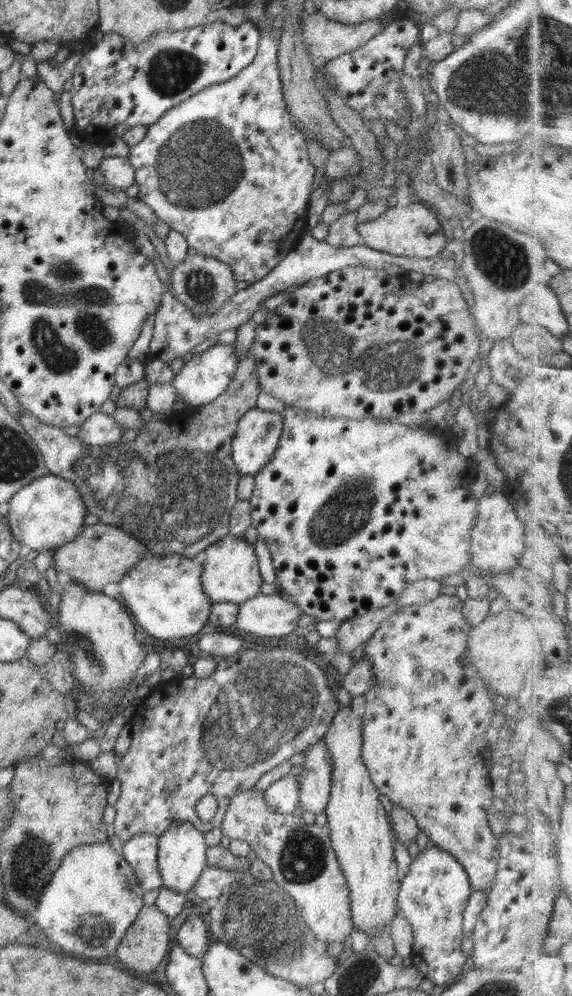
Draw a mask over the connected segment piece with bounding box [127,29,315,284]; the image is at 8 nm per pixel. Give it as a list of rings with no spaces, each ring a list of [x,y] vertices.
[[[259,29],[257,53],[254,62],[236,77],[220,84],[208,85],[208,89],[200,90],[192,98],[174,106],[162,115],[155,124],[147,127],[146,135],[141,142],[130,147],[127,159],[135,172],[135,183],[138,187],[140,202],[144,202],[158,219],[169,224],[174,230],[182,233],[190,248],[210,258],[217,258],[227,264],[238,281],[245,280],[250,284],[262,280],[298,243],[307,228],[308,199],[311,197],[312,181],[315,168],[308,158],[307,144],[303,134],[292,126],[290,114],[283,98],[282,79],[278,68],[278,45],[270,29]]]

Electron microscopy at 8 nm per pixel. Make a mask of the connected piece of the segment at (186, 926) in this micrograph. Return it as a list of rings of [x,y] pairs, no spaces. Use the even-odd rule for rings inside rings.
[[[197,915],[189,916],[176,934],[176,942],[193,957],[202,959],[211,940],[210,930]]]

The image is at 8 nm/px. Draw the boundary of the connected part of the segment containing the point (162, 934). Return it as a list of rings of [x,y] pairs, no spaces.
[[[143,906],[117,946],[115,956],[138,972],[152,972],[169,953],[169,920],[156,906]]]

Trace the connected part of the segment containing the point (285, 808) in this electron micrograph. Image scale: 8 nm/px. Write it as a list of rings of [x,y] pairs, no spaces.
[[[292,769],[284,778],[265,790],[265,799],[269,807],[281,813],[298,813],[300,785],[297,775],[297,770]]]

